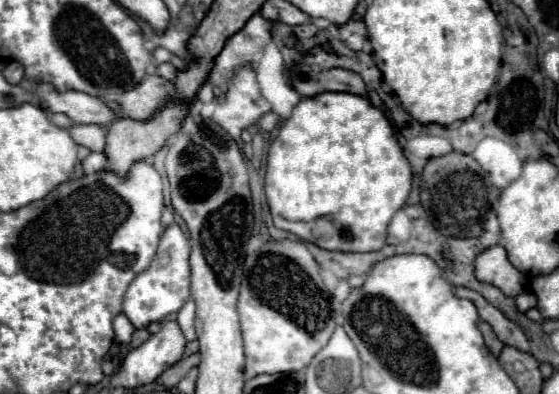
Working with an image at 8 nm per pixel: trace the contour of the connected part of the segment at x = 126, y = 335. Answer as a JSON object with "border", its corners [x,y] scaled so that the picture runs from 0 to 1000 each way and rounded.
{"border":[[[209,799],[206,815],[202,815],[202,835],[206,835],[206,865],[209,871],[231,871],[234,865],[234,850],[242,840],[238,820],[227,810],[227,799]]]}

